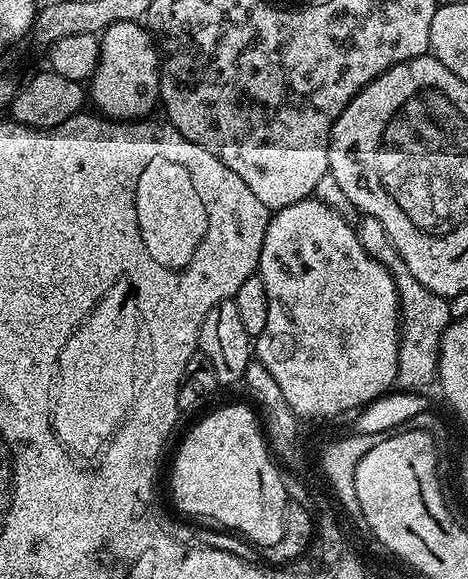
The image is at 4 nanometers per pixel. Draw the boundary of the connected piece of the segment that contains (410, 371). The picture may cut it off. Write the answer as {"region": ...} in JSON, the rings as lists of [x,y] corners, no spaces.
{"region":[[[362,215],[361,223],[357,228],[360,242],[372,258],[378,259],[395,280],[399,291],[401,329],[398,353],[398,371],[396,372],[395,386],[401,392],[415,392],[425,390],[431,382],[435,382],[439,372],[439,353],[442,335],[451,325],[452,315],[449,311],[449,300],[445,297],[434,295],[432,291],[424,287],[422,283],[410,274],[403,259],[398,255],[392,241],[386,235],[386,229],[378,219],[373,216]]]}

